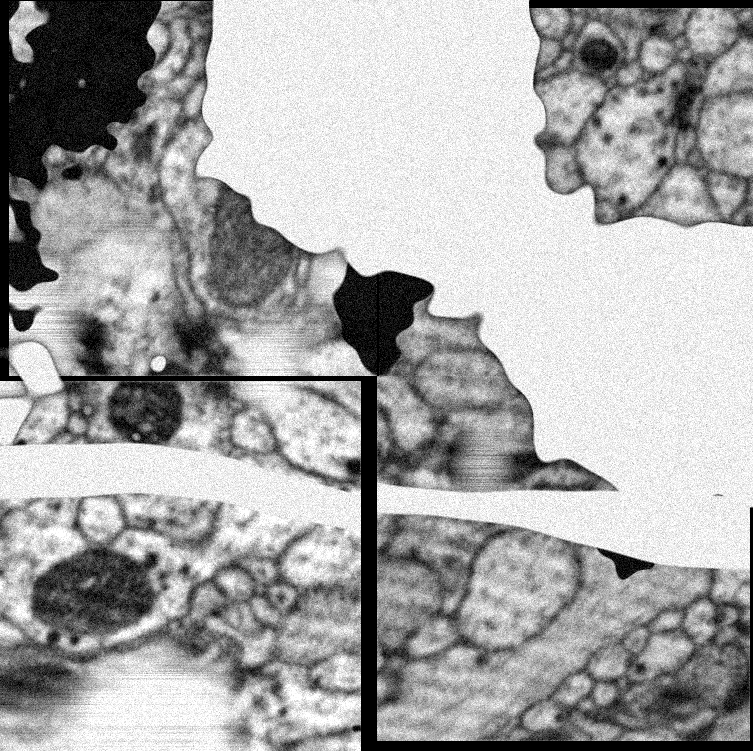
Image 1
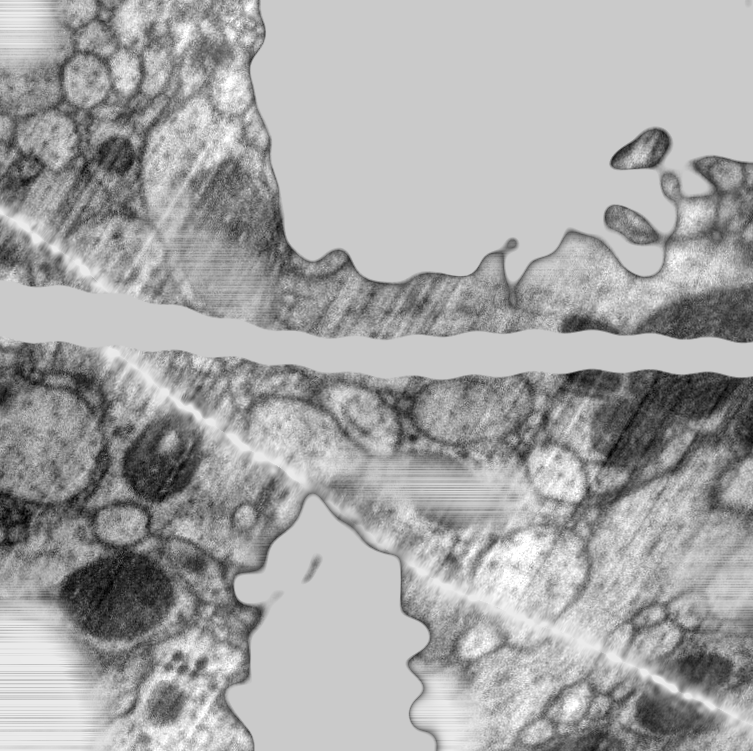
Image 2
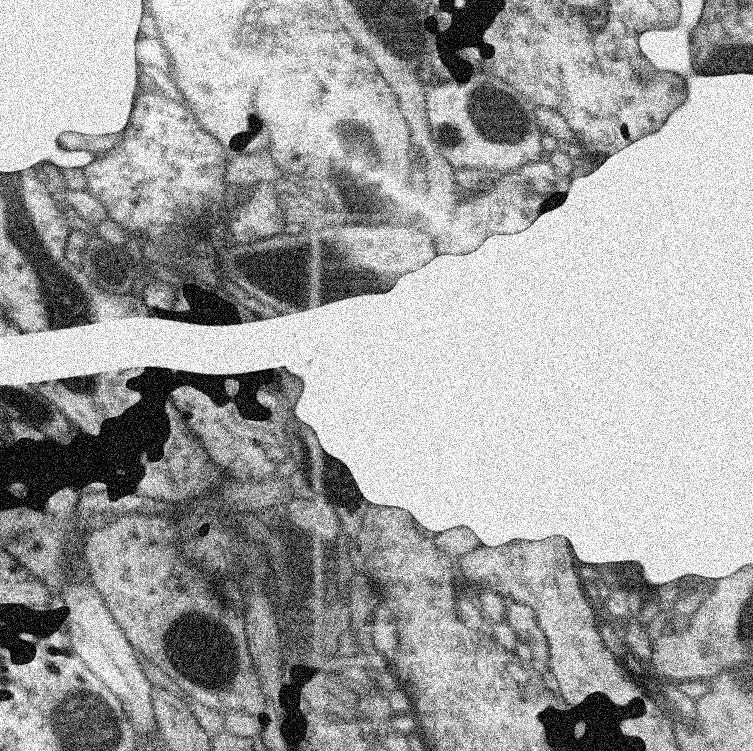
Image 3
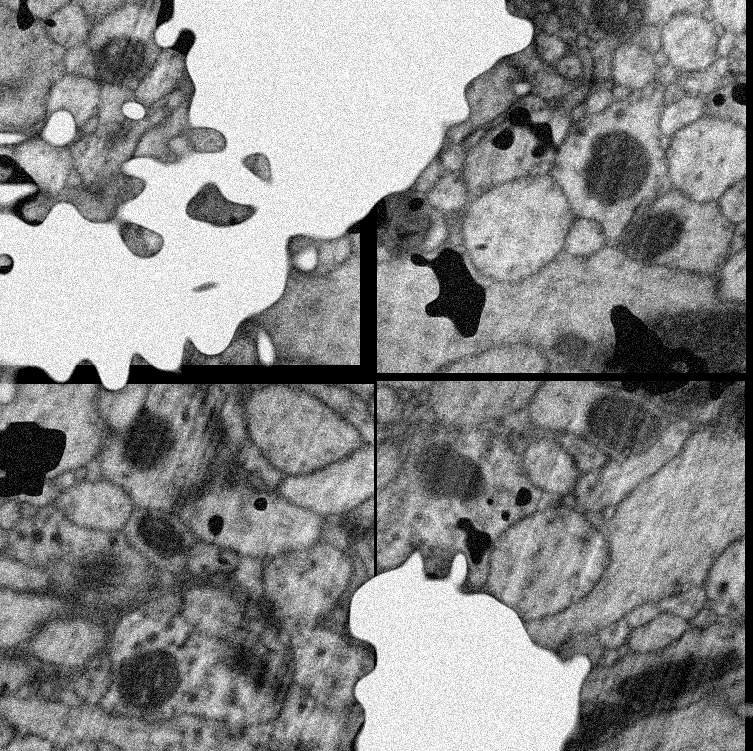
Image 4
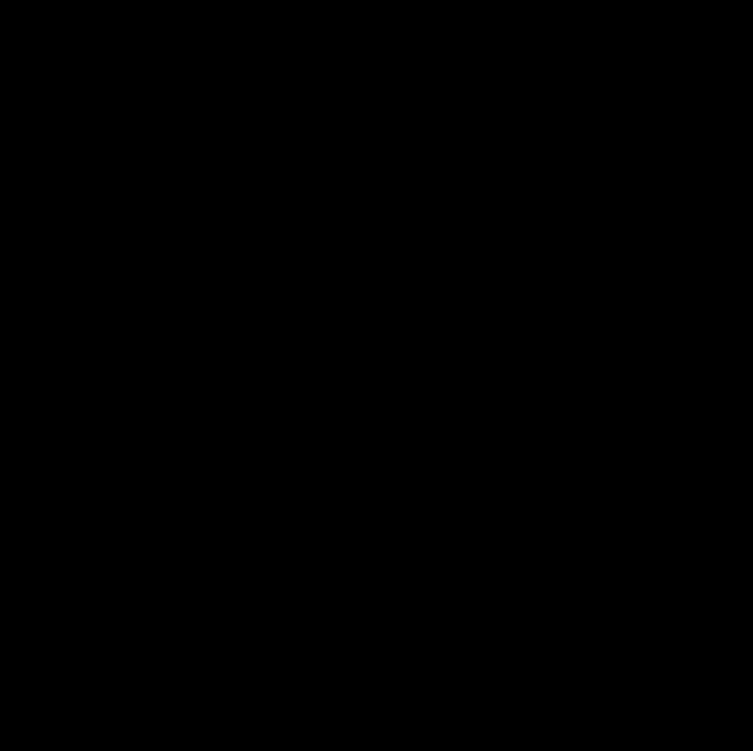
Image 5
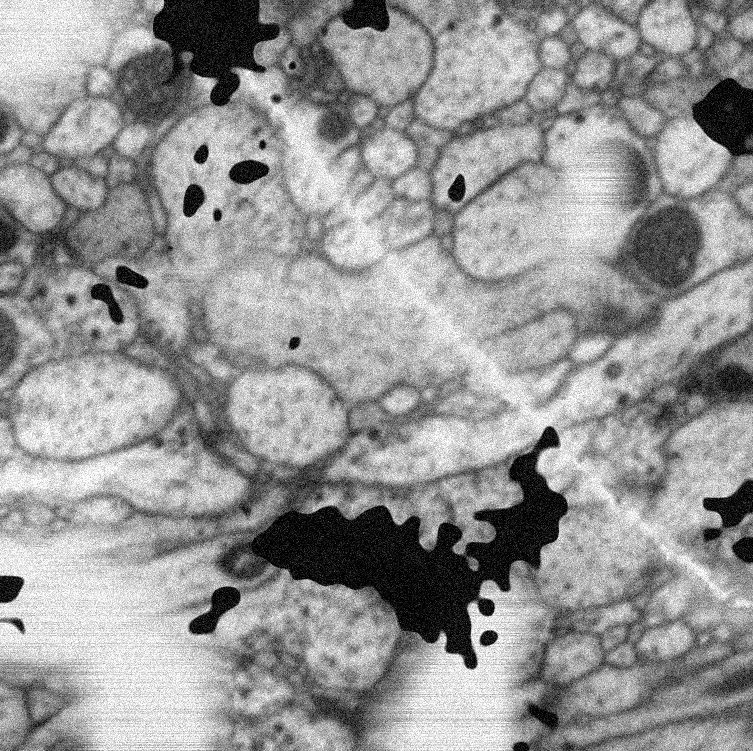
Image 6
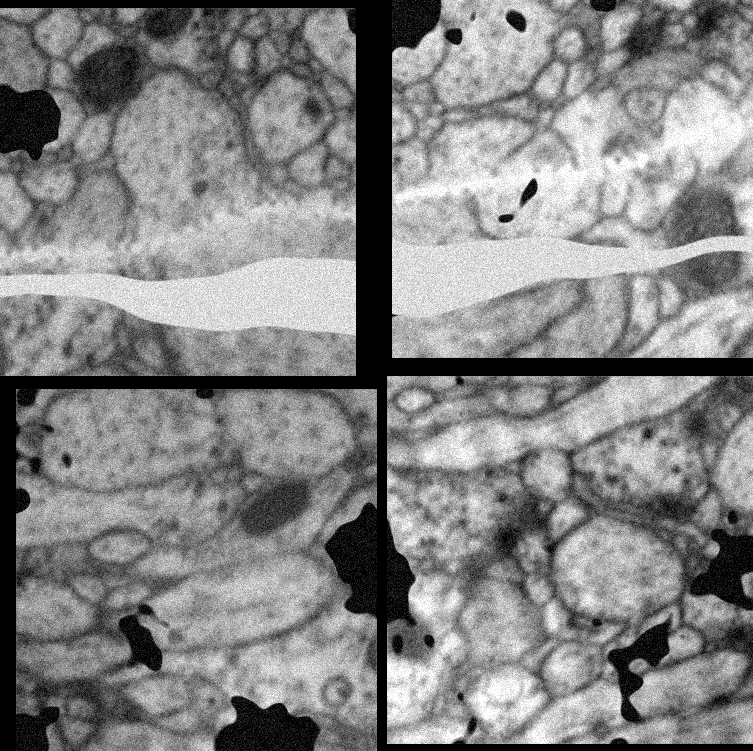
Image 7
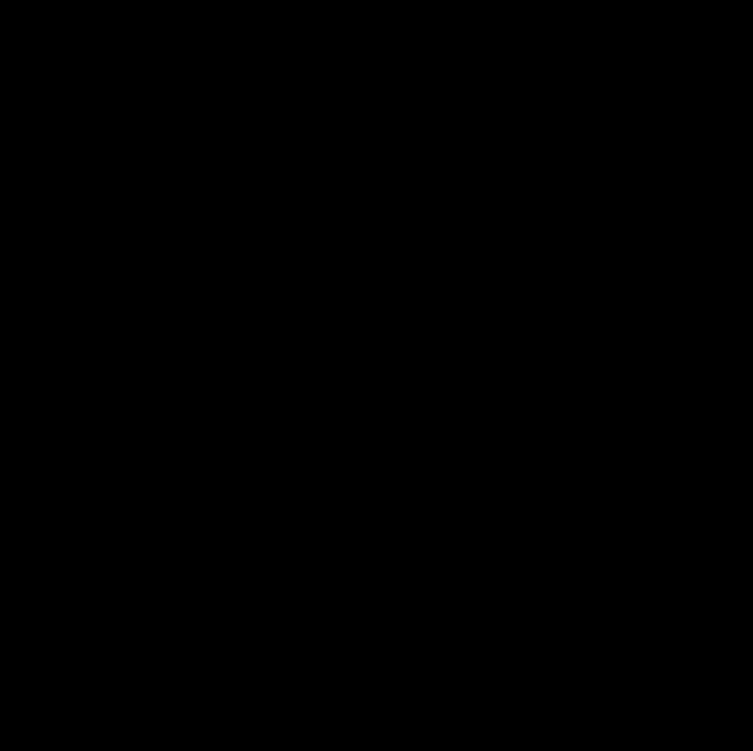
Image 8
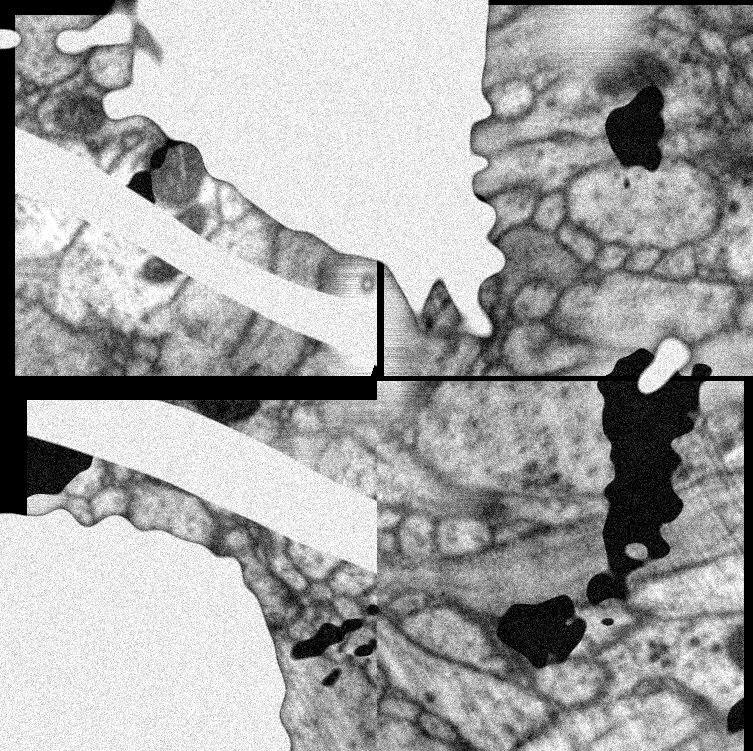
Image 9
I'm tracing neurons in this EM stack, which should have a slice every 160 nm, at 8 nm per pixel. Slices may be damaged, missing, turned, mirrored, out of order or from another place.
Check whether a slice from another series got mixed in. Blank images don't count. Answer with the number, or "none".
3

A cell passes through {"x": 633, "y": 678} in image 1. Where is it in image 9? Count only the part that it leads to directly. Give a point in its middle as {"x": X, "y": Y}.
{"x": 680, "y": 263}

